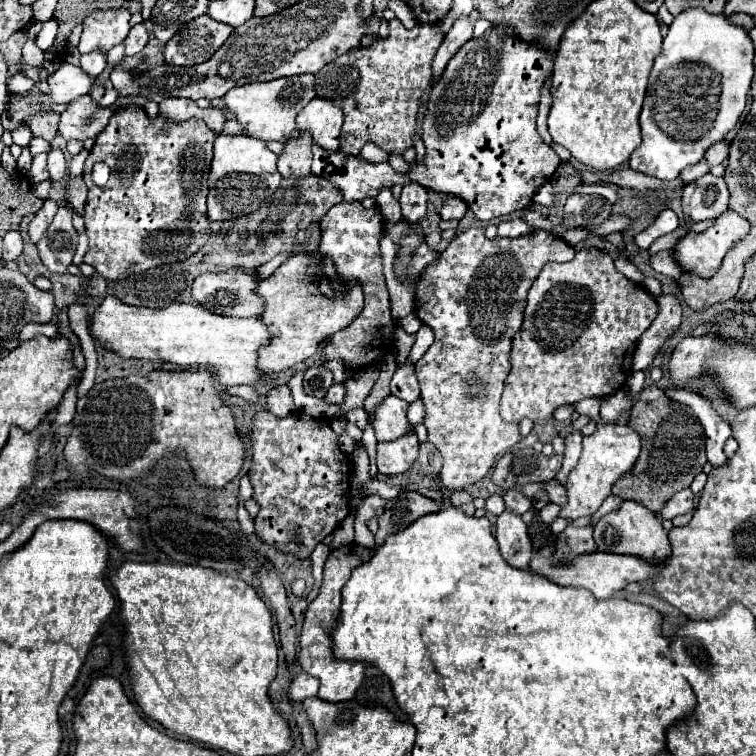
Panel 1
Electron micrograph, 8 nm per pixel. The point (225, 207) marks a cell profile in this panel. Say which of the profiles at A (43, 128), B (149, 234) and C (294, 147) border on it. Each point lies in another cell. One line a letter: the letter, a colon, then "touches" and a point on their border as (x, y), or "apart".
A: apart
B: touches (207, 179)
C: touches (277, 168)

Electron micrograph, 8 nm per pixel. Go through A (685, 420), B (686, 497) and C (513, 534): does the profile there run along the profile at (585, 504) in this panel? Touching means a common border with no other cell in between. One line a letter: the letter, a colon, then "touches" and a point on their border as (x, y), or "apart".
A: touches (637, 456)
B: apart
C: apart

